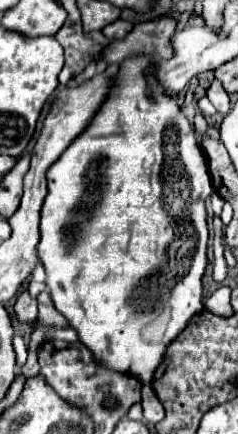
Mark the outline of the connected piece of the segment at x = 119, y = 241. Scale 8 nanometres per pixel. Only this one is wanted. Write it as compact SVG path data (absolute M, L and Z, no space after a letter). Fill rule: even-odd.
M133 57L121 63L119 75L113 81L113 87L107 95L107 101L101 105L99 113L93 117L91 125L73 141L71 147L65 149L65 153L55 161L55 165L47 171L47 183L49 193L45 197L43 209L41 209L41 241L39 241L39 259L47 273L47 287L51 293L51 299L55 303L55 309L69 321L69 325L77 331L79 341L93 353L93 359L99 367L133 375L141 383L149 383L153 379L153 373L157 365L161 363L167 345L187 327L193 315L203 311L203 273L207 267L207 211L205 211L205 199L215 191L207 161L203 157L201 145L193 133L191 123L183 115L183 111L177 107L175 99L165 95L159 89L159 83L151 77L151 61L147 57ZM163 167L169 167L169 185L163 183ZM83 199L99 199L97 203L89 203L89 207L83 205Z

